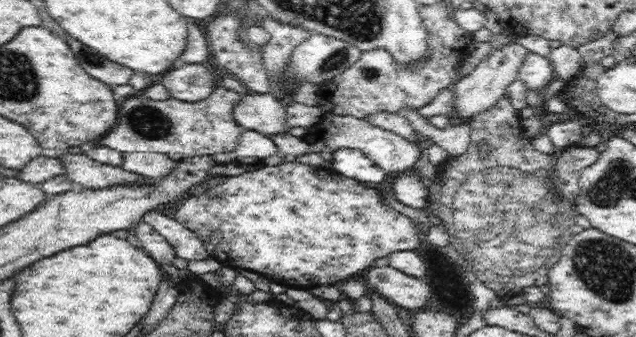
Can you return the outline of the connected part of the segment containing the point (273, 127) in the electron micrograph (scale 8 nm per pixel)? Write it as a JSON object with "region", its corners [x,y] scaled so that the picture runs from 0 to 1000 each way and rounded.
{"region":[[[395,276],[382,285],[366,326],[366,347],[387,386],[403,386],[415,401],[448,398],[451,392],[450,318],[426,276]]]}

